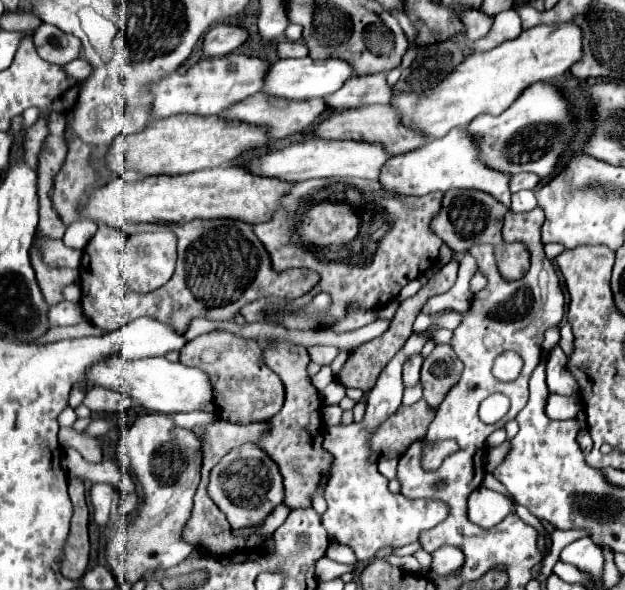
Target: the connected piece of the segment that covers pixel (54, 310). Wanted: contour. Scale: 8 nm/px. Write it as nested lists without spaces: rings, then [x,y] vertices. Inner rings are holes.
[[[61,302],[57,306],[51,306],[47,318],[51,326],[73,326],[85,320],[79,304],[73,304],[73,302]]]

